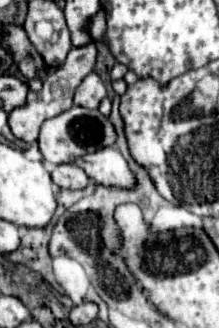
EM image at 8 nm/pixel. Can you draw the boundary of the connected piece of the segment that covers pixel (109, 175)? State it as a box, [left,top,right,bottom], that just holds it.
[72,147,136,189]

